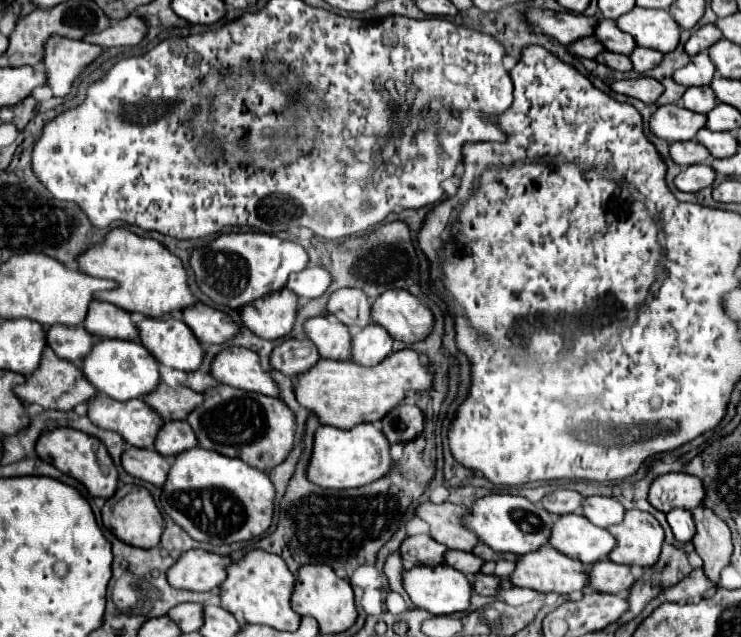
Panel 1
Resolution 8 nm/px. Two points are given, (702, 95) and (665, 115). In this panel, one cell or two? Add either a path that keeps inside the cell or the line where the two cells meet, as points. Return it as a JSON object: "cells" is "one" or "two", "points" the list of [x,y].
{"cells":"two","points":[[681,104],[682,107],[688,108],[693,112],[706,115]]}

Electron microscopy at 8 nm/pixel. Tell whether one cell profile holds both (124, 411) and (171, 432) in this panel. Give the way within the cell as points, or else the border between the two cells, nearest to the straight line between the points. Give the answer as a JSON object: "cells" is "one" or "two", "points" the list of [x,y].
{"cells":"two","points":[[155,450],[156,437],[159,435],[161,428],[163,428],[166,422]]}

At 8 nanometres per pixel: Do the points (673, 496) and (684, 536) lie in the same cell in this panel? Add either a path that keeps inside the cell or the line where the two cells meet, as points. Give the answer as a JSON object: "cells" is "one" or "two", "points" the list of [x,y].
{"cells":"two","points":[[666,515],[673,508],[684,508],[685,510],[692,511]]}

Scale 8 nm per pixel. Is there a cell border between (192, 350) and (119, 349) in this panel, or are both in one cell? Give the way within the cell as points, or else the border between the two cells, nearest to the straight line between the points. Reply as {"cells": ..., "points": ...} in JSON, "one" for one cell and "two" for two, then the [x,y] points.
{"cells":"two","points":[[140,341],[140,343],[143,344],[145,348],[148,348],[151,351],[151,354],[153,354],[153,356],[160,362],[160,365]]}

